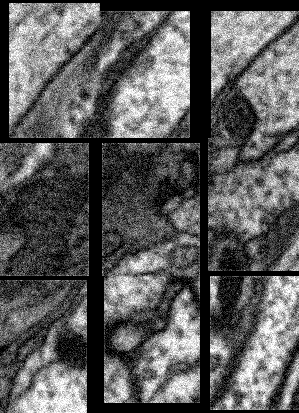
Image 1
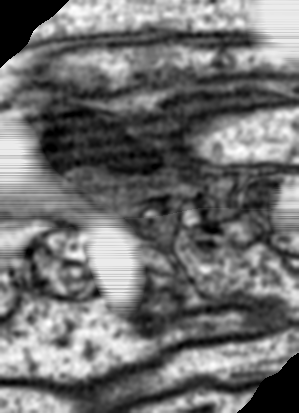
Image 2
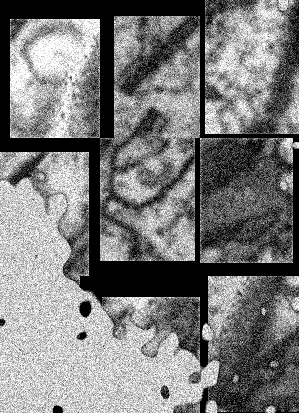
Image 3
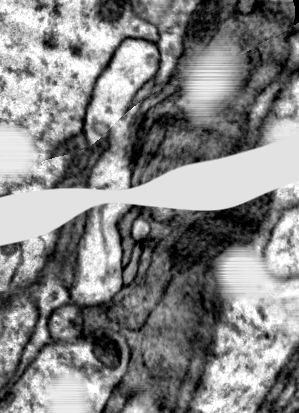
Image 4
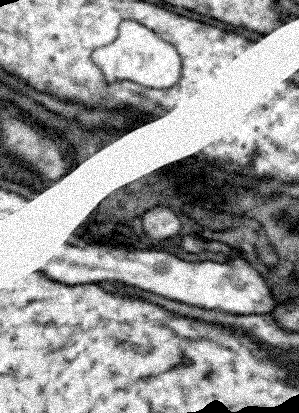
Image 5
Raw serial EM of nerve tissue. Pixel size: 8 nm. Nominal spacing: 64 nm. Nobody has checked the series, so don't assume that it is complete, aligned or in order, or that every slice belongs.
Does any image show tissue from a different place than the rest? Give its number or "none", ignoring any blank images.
none

